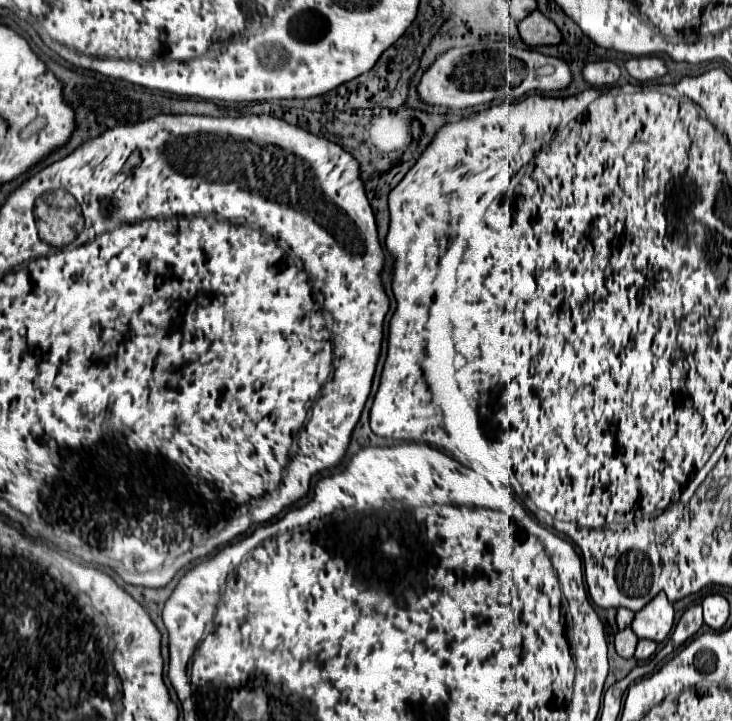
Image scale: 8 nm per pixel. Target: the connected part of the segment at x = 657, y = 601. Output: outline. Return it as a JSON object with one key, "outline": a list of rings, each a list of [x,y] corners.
{"outline":[[[660,592],[650,604],[646,604],[632,622],[632,630],[638,638],[648,638],[654,642],[662,642],[674,626],[674,608],[668,602],[666,594]]]}

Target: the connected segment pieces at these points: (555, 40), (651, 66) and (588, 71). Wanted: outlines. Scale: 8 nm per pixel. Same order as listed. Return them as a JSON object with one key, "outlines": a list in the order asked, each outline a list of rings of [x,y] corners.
{"outlines":[[[[532,12],[528,18],[524,18],[518,24],[520,36],[528,46],[548,46],[548,44],[560,44],[562,32],[556,28],[552,20],[548,20],[542,12]]],[[[642,56],[642,58],[632,58],[626,62],[626,70],[630,76],[634,76],[640,82],[646,80],[656,80],[668,74],[668,68],[662,58],[656,56]]],[[[594,62],[584,68],[584,78],[594,86],[616,84],[620,80],[620,66],[614,62]]]]}

